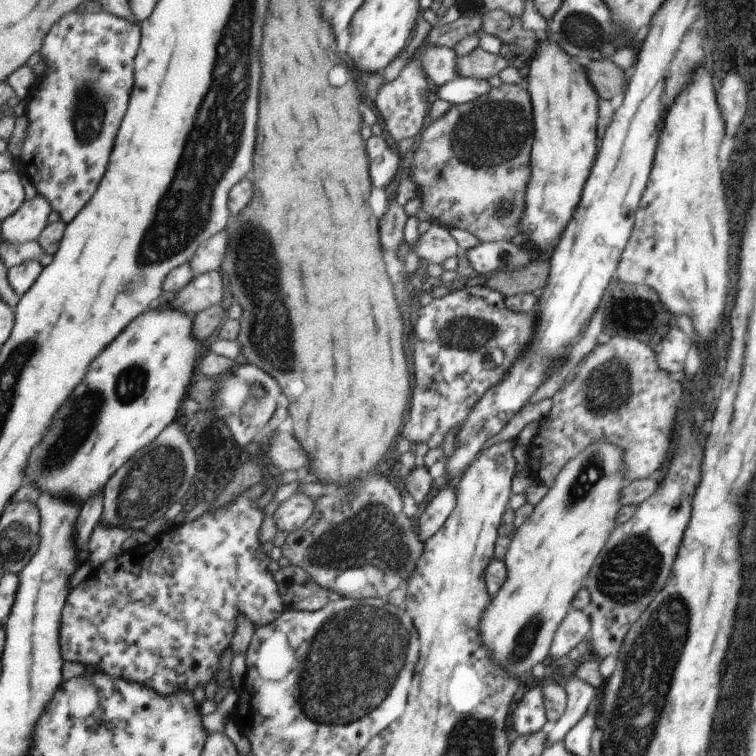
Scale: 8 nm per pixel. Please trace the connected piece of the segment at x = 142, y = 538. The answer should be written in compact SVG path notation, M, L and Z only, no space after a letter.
M105 522L97 524L95 532L91 534L91 542L89 542L89 552L91 552L89 566L93 568L93 572L97 572L99 568L103 568L111 560L117 560L123 554L123 542L127 538L131 538L131 536L135 536L135 540L137 540L139 546L149 544L149 542L155 540L145 530L115 528L115 526L109 526Z

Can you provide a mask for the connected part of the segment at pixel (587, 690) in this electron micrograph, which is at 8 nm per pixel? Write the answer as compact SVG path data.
M573 670L565 678L567 680L565 680L563 688L567 692L567 710L557 722L553 722L553 724L547 722L545 724L545 734L547 734L547 744L545 746L551 746L551 744L563 740L565 734L583 718L589 702L595 700L595 688L589 686L585 680L577 678Z

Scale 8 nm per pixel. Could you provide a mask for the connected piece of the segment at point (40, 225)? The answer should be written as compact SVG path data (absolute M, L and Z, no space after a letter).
M37 194L33 200L27 200L19 212L15 212L9 220L3 222L3 242L9 244L25 244L37 242L43 230L51 224L49 216L53 212L53 204L45 200L43 194Z

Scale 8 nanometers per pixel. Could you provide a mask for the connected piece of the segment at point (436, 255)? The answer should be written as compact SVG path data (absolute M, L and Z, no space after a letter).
M437 224L419 236L419 242L415 246L415 254L419 256L419 260L427 260L429 264L443 264L443 260L457 256L459 252L461 250L457 248L451 232Z

